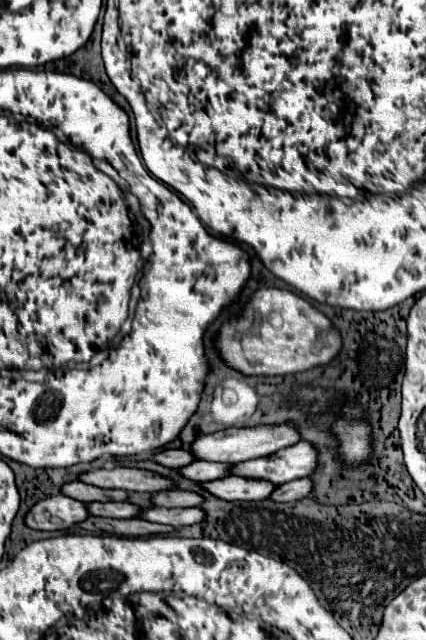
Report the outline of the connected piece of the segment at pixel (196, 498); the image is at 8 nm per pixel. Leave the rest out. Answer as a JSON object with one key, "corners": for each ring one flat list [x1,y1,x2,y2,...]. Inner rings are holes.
{"corners":[[168,490,162,494,156,494,154,498,156,506,200,506,204,502,204,496,198,492,190,492,190,490]]}

